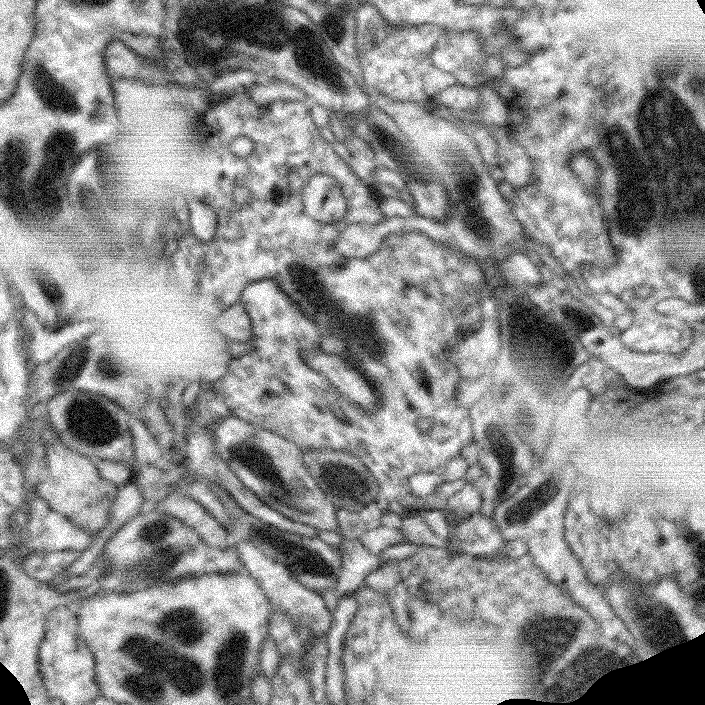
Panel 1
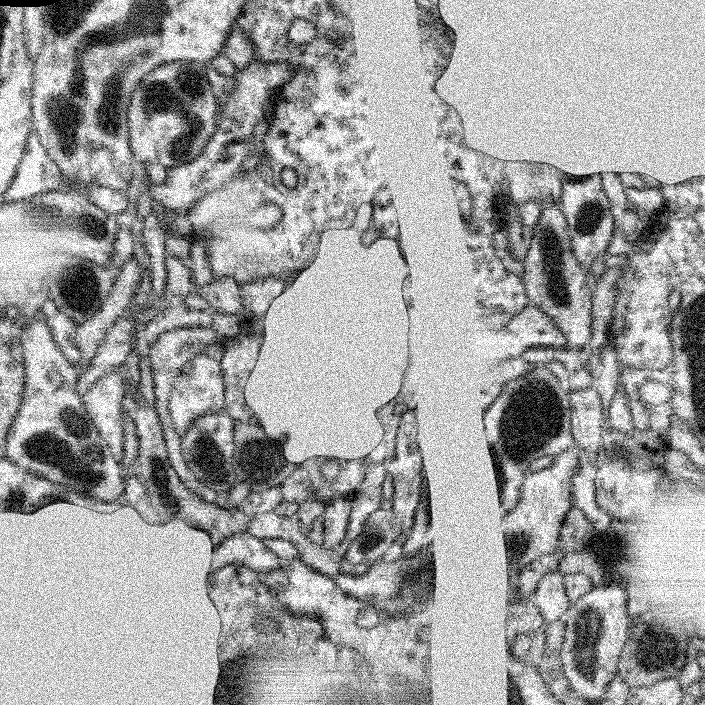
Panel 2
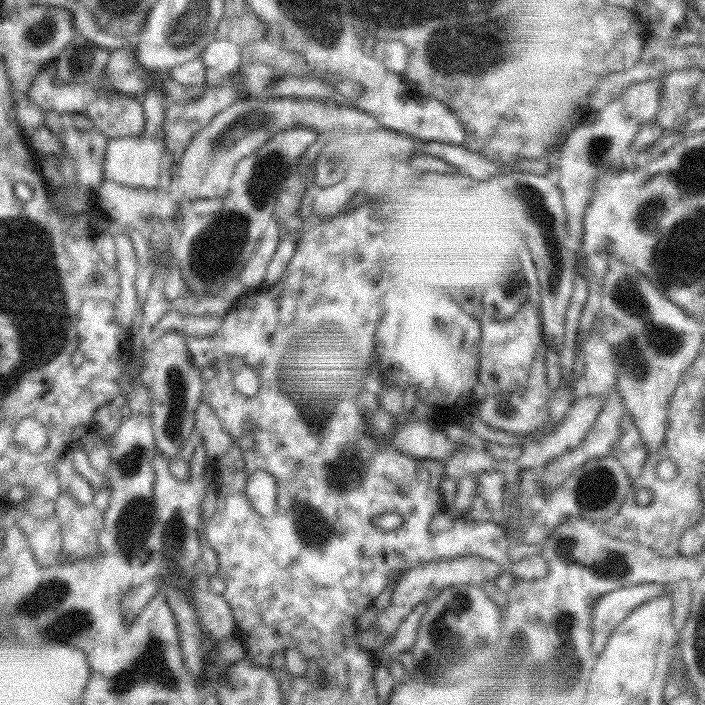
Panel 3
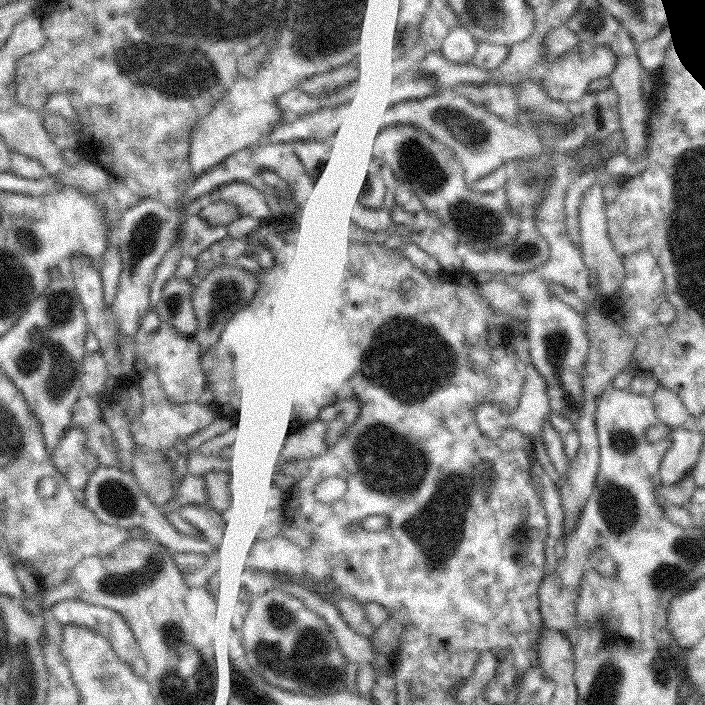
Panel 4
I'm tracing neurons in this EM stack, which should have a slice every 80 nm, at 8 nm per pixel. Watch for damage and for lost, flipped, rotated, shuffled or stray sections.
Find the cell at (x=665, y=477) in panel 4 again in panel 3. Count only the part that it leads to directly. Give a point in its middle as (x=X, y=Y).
(x=68, y=478)

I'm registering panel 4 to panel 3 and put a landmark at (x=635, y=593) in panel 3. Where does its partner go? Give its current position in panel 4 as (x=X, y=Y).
(x=91, y=607)

